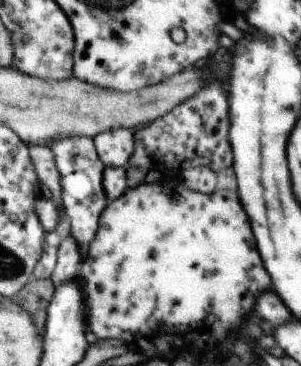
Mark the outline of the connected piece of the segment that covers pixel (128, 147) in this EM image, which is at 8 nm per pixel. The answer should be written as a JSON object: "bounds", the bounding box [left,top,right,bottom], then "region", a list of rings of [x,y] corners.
{"bounds":[93,129,134,168],"region":[[[110,129],[93,138],[97,157],[106,167],[125,168],[134,154],[134,134],[130,129]]]}

